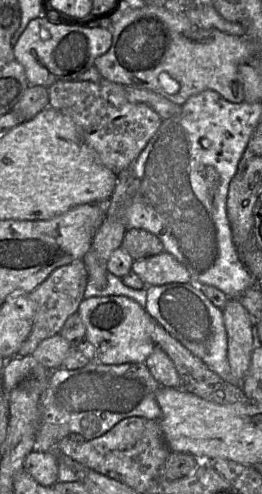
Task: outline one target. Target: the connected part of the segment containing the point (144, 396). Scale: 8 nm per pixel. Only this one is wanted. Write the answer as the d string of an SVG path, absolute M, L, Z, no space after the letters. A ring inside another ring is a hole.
M91 361L80 369L56 369L41 396L41 419L33 450L58 453L56 445L70 433L78 433L85 440L95 439L129 417L158 421L161 409L155 395L159 388L145 362L105 365Z

